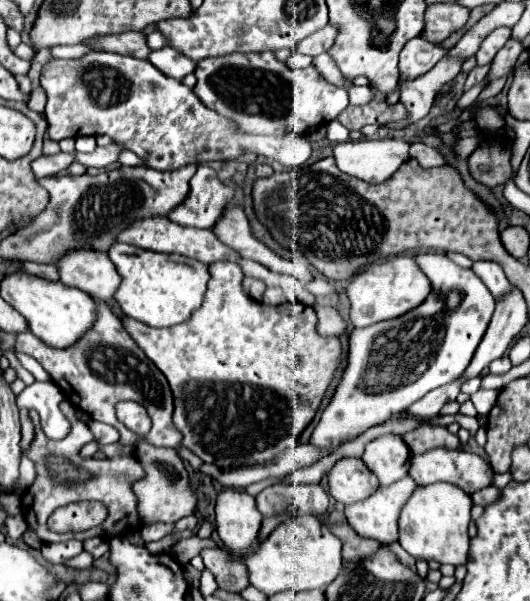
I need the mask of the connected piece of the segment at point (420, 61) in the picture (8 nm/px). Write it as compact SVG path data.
M416 36L416 40L410 40L404 50L400 52L400 82L396 86L396 92L392 92L392 96L396 96L394 104L400 100L400 86L408 80L414 80L418 76L424 76L440 58L446 56L446 50L440 44L432 44L422 40L420 36Z

